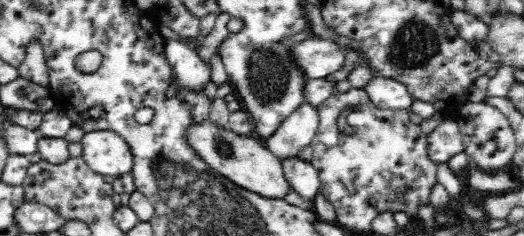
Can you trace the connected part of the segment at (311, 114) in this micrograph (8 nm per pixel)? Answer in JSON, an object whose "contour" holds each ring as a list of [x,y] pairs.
{"contour":[[[303,103],[281,122],[273,135],[267,137],[264,146],[281,160],[299,155],[303,147],[319,136],[320,117],[316,109]]]}

